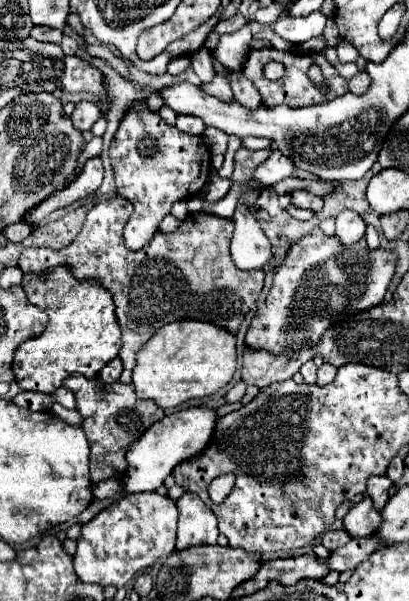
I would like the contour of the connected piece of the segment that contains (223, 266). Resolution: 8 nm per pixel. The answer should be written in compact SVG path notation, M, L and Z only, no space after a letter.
M115 196L113 200L103 200L95 204L87 212L87 220L77 234L77 238L61 250L51 248L25 248L17 260L17 266L23 270L23 274L47 274L57 266L65 266L73 278L85 282L95 280L103 288L107 288L115 302L115 314L121 326L121 350L119 358L123 362L125 370L131 370L135 366L135 352L147 342L147 338L159 330L161 326L177 320L205 320L209 324L221 326L229 330L231 334L237 334L239 324L247 316L247 312L257 302L261 288L263 288L263 270L239 270L229 254L229 242L233 236L233 220L219 218L215 214L207 212L195 212L189 214L183 224L175 232L155 232L153 240L143 246L141 250L129 250L123 240L123 228L129 220L129 214L133 212L133 204L121 196Z

